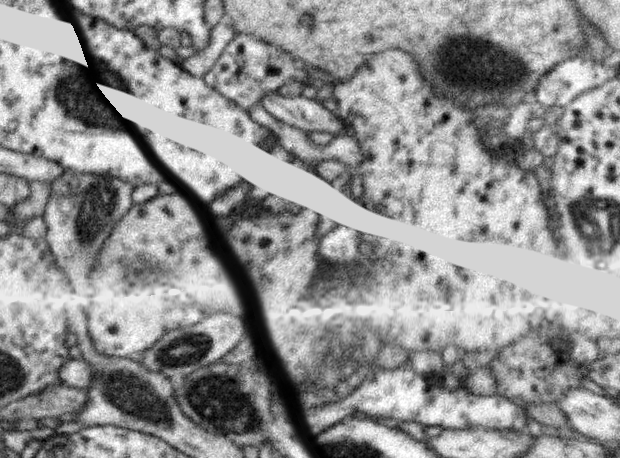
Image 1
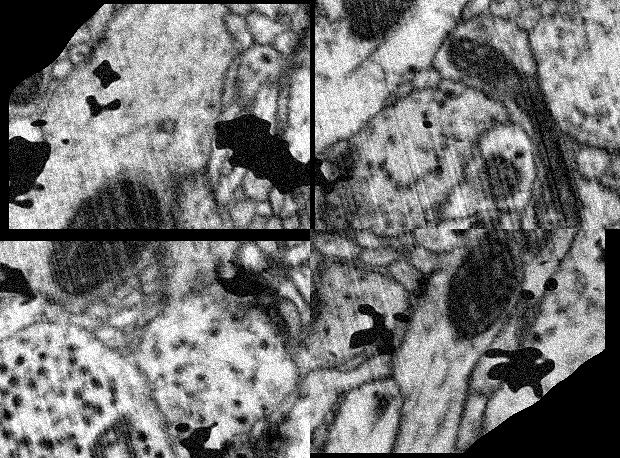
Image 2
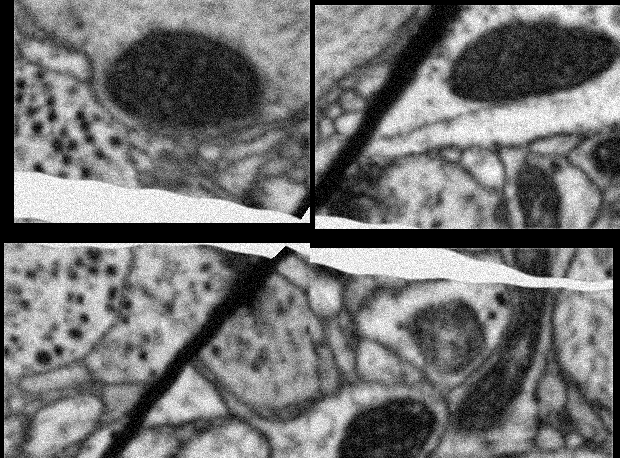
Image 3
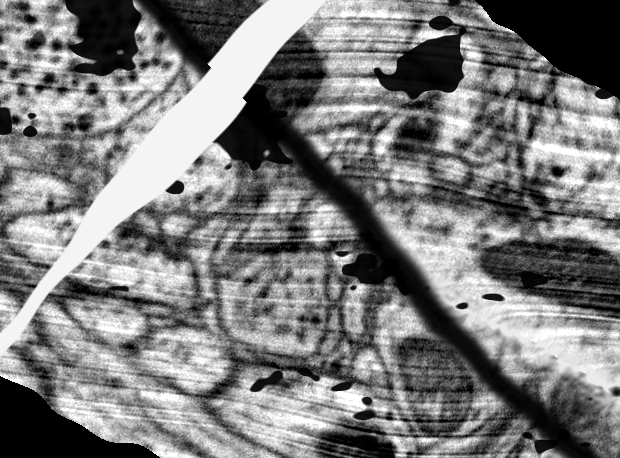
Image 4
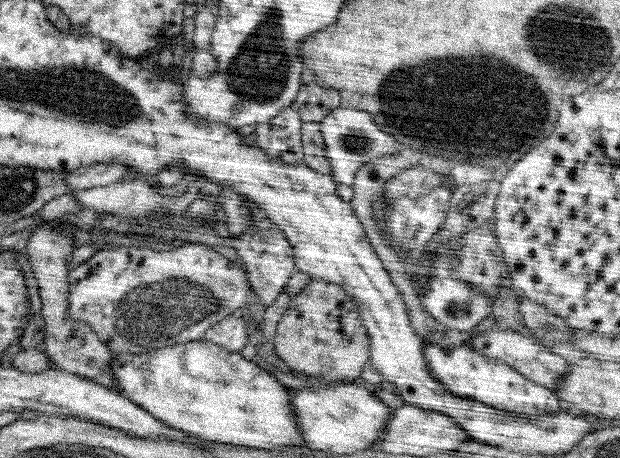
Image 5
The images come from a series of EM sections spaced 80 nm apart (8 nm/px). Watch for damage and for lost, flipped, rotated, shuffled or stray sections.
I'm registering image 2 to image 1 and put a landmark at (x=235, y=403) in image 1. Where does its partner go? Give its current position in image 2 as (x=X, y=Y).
(x=473, y=294)

